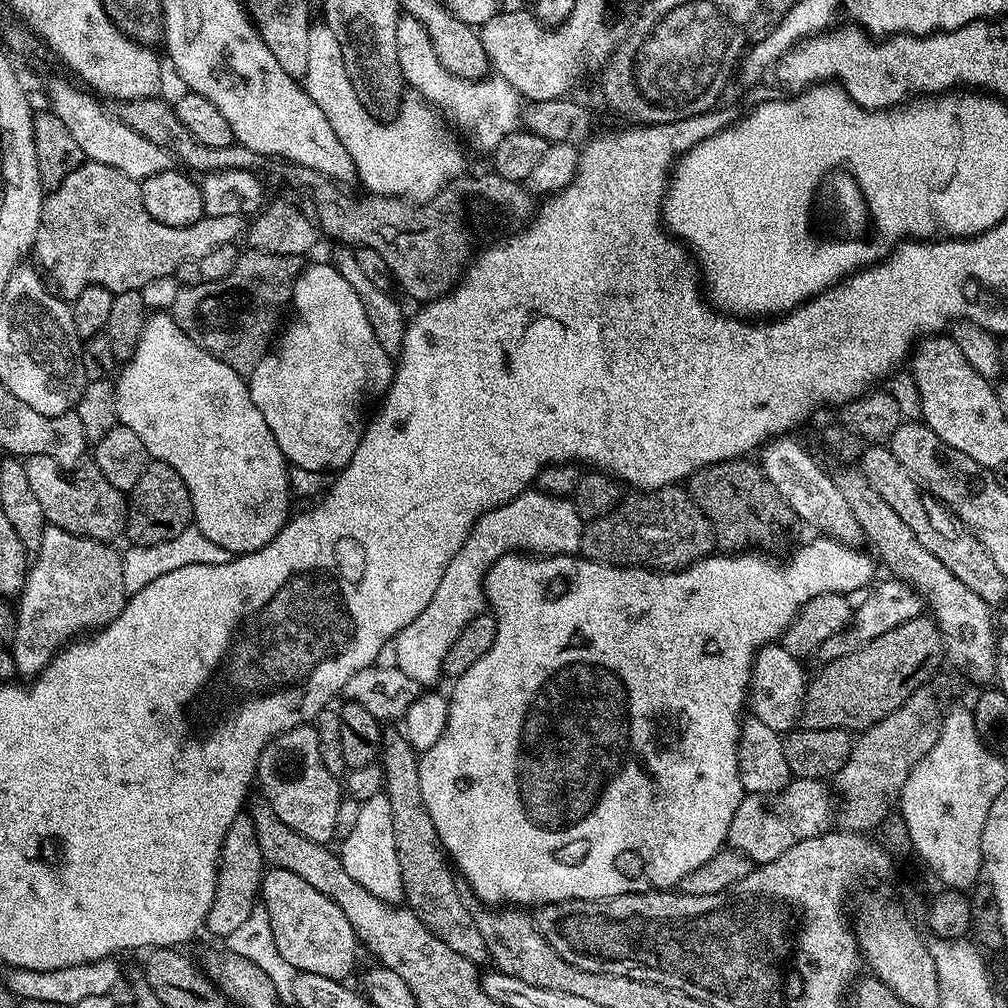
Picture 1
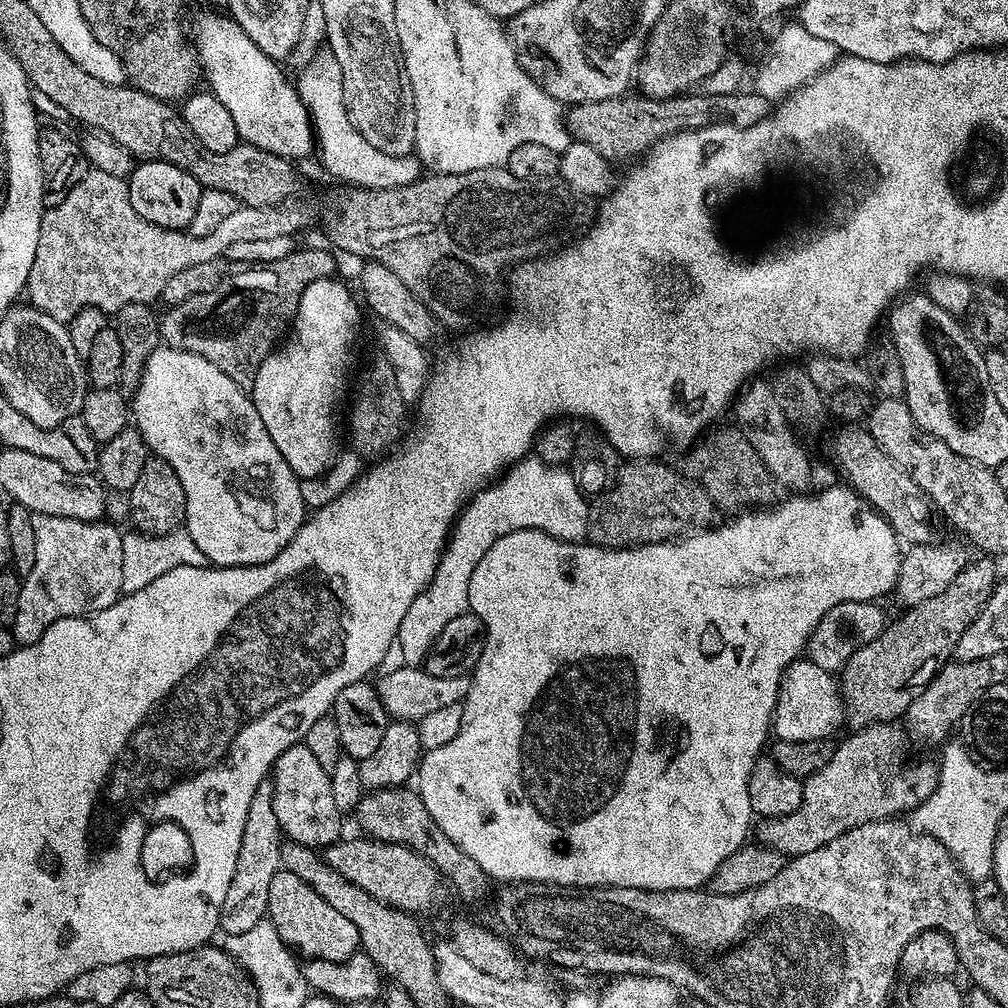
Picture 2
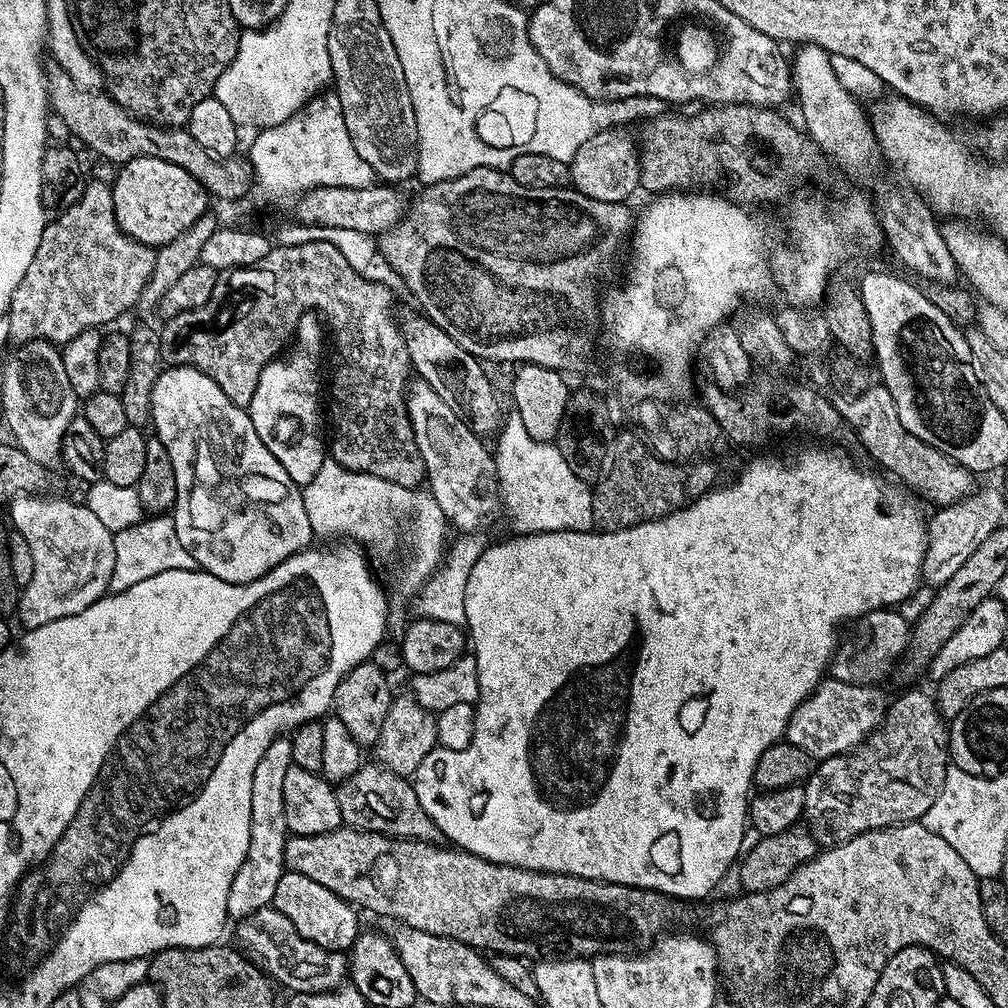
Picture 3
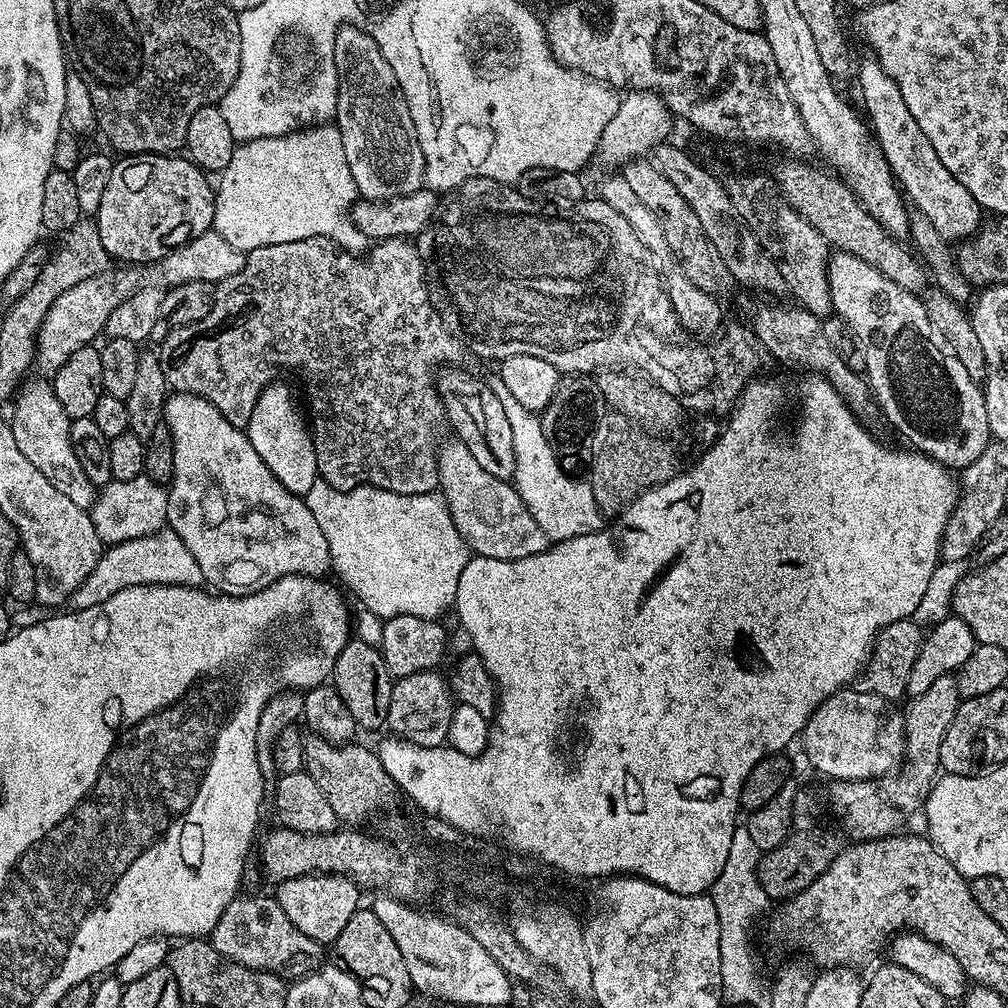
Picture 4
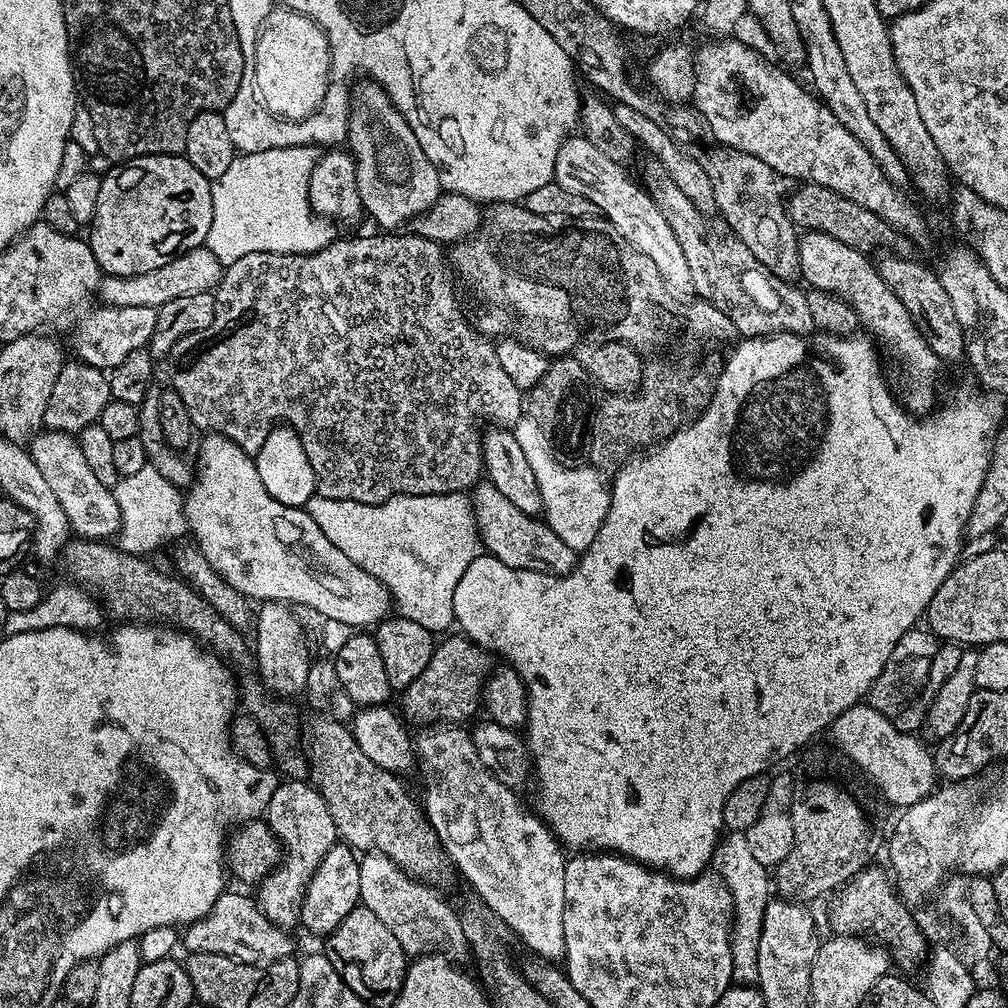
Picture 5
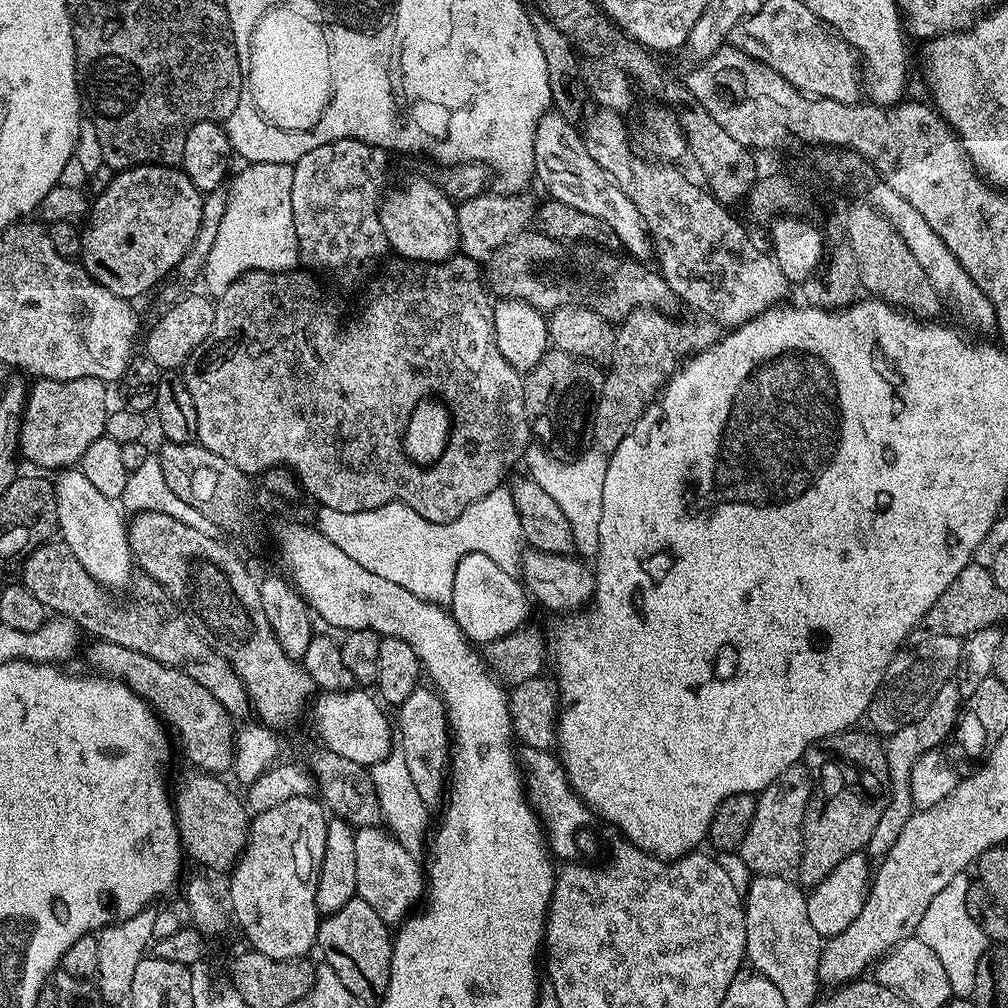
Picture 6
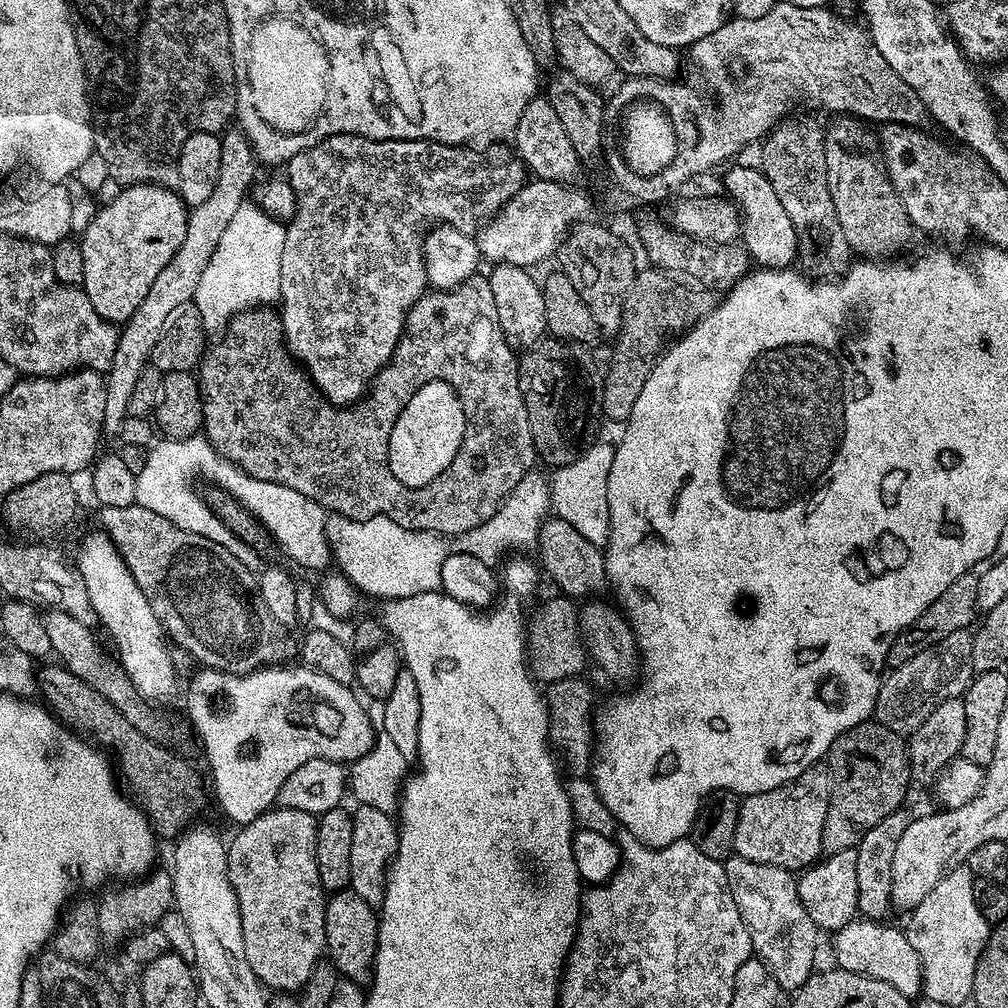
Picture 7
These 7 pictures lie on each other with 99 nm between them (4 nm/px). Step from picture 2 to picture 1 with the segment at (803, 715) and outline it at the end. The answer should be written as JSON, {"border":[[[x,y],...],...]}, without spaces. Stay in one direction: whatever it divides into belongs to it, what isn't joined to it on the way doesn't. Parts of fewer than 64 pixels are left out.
{"border":[[[773,642],[756,653],[756,659],[752,662],[752,682],[750,685],[750,712],[758,718],[758,722],[770,726],[770,730],[781,734],[793,731],[792,727],[798,724],[804,707],[804,696],[810,681],[809,674],[804,673],[801,661],[790,650],[786,650],[783,643]]]}

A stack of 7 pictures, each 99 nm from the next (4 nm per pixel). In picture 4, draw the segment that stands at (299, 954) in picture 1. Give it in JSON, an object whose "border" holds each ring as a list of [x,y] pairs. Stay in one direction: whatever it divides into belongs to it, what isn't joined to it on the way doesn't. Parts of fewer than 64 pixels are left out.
{"border":[[[299,876],[275,885],[274,888],[274,899],[278,906],[282,906],[286,918],[290,918],[290,922],[294,922],[294,926],[298,926],[306,938],[314,938],[314,942],[325,946],[331,946],[338,934],[342,934],[346,922],[354,918],[357,908],[362,904],[360,896],[361,889],[357,888],[349,876]]]}

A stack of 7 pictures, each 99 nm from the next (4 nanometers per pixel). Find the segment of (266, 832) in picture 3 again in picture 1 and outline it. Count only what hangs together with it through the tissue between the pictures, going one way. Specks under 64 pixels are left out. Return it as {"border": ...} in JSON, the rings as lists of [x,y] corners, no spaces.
{"border":[[[241,812],[235,816],[234,822],[224,836],[221,862],[217,867],[215,898],[205,920],[207,931],[210,930],[219,938],[225,938],[232,932],[236,932],[248,919],[258,900],[265,866],[253,820],[246,812]]]}

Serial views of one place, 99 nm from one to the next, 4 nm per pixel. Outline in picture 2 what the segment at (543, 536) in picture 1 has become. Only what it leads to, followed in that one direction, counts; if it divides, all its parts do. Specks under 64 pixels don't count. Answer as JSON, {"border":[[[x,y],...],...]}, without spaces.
{"border":[[[535,454],[529,455],[512,465],[499,479],[481,489],[464,505],[452,525],[434,578],[426,590],[422,590],[422,594],[410,602],[410,610],[406,610],[406,618],[402,618],[396,644],[405,665],[423,665],[446,622],[469,611],[470,574],[474,574],[474,566],[482,562],[482,554],[486,554],[486,550],[490,550],[498,538],[527,528],[545,532],[548,536],[571,544],[579,544],[587,537],[590,504],[580,491],[577,477],[573,473],[571,476],[568,470],[564,466],[542,462]]]}

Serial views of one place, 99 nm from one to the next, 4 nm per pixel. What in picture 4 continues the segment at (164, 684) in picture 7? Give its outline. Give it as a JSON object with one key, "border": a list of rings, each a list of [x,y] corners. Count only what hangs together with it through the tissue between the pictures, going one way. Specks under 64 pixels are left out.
{"border":[[[46,379],[24,391],[21,389],[15,400],[16,409],[10,415],[10,423],[14,442],[18,442],[18,450],[22,450],[22,454],[26,454],[26,458],[30,458],[30,462],[34,462],[34,466],[46,474],[46,482],[50,482],[50,486],[56,487],[60,493],[66,494],[74,506],[91,509],[96,503],[98,488],[90,482],[90,478],[86,478],[86,470],[82,470],[82,462],[78,462],[74,454],[72,420],[66,410],[62,410],[62,402],[58,402],[51,383]]]}

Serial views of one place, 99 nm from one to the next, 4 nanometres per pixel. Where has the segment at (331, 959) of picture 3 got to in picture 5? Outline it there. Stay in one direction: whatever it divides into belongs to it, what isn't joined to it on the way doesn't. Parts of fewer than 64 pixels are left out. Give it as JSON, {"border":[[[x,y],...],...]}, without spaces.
{"border":[[[225,890],[218,902],[214,902],[210,914],[183,929],[182,944],[188,947],[189,953],[222,954],[231,960],[241,960],[243,964],[263,966],[293,955],[292,940],[288,936],[291,935],[285,929],[268,921],[251,895],[243,896],[240,892]]]}

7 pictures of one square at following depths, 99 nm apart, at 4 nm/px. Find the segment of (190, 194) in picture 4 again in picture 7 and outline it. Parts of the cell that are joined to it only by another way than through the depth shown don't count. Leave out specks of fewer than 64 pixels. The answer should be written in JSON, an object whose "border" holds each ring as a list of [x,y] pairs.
{"border":[[[129,184],[121,187],[118,198],[97,207],[90,226],[84,228],[78,243],[84,267],[82,287],[90,298],[90,306],[94,306],[100,317],[110,324],[120,326],[130,319],[138,306],[142,306],[142,298],[146,298],[154,278],[158,278],[166,262],[170,262],[178,246],[182,246],[182,238],[186,238],[189,211],[180,193],[162,184]]]}

